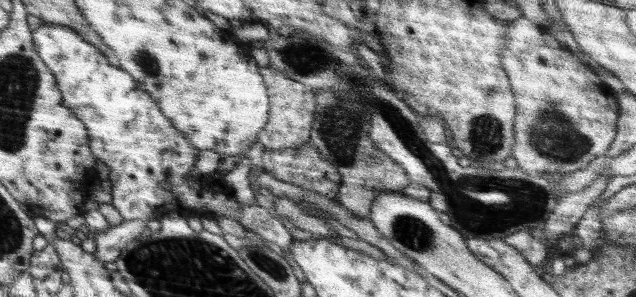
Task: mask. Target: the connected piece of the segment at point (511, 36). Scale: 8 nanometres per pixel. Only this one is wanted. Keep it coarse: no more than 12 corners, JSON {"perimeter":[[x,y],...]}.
{"perimeter":[[527,18],[499,51],[512,156],[554,176],[604,155],[616,95]]}

